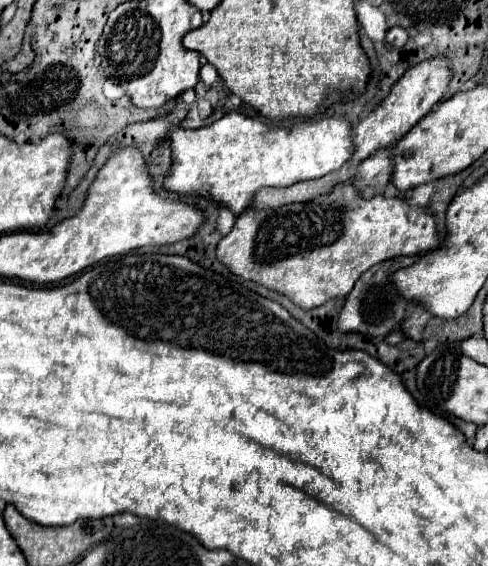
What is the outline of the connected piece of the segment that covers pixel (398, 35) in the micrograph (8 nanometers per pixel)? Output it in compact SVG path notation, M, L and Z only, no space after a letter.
M392 27L386 35L386 41L396 45L396 47L404 47L406 41L408 41L408 33L402 29L402 27Z

